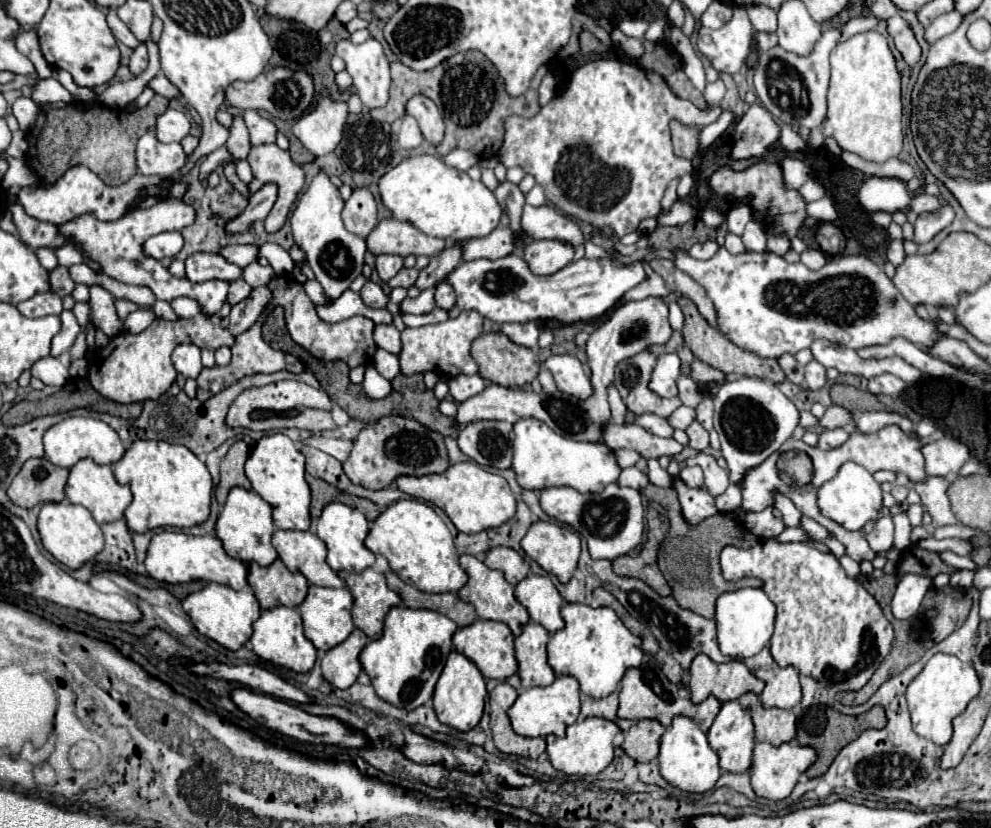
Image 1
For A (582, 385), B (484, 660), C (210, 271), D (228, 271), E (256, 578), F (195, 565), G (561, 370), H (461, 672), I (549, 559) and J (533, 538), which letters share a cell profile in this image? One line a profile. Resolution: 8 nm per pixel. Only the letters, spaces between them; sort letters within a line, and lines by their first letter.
A G
B
C D
E
F
H
I J

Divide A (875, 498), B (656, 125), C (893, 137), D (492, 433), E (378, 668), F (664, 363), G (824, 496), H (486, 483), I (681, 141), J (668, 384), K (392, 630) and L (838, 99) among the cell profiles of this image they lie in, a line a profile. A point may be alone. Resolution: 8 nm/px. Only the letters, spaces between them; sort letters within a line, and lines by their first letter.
A G
B
C L
D
E K
F J
H
I

